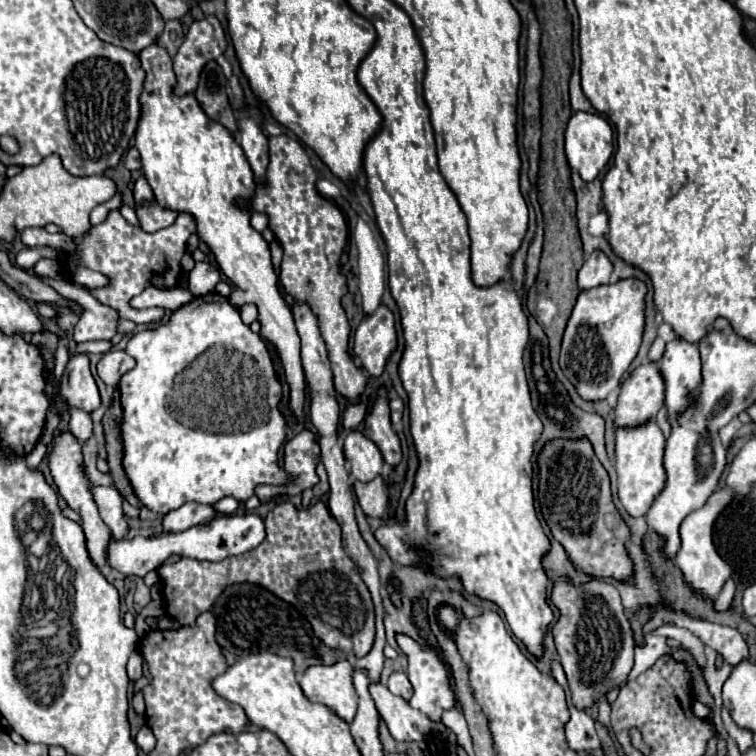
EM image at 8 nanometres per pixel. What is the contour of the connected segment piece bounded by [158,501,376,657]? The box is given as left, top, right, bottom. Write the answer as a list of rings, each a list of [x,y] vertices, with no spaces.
[[[288,501],[278,503],[266,517],[266,539],[248,553],[218,563],[196,559],[162,563],[158,575],[164,581],[166,613],[182,625],[192,625],[200,613],[210,611],[224,587],[250,581],[294,605],[328,647],[364,657],[374,643],[376,631],[370,591],[360,579],[360,571],[356,571],[352,559],[344,553],[340,525],[322,501],[306,509],[298,509]]]

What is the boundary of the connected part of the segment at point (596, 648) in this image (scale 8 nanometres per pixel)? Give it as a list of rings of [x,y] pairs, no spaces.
[[[560,577],[552,585],[550,601],[560,613],[552,627],[552,635],[560,663],[568,677],[572,703],[576,709],[586,711],[610,689],[620,687],[634,665],[634,639],[630,621],[620,603],[618,589],[614,583],[604,579],[590,579],[576,587],[566,577]]]

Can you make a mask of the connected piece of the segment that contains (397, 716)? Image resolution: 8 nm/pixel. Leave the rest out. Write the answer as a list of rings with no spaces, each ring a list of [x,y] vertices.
[[[370,683],[368,691],[396,741],[424,741],[432,735],[446,737],[442,723],[432,723],[424,713],[412,709],[408,701],[392,695],[382,683]]]

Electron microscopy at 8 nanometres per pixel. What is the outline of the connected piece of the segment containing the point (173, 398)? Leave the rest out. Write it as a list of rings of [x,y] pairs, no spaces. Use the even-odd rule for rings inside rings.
[[[216,291],[196,297],[174,311],[158,329],[136,333],[128,341],[126,353],[136,359],[136,367],[124,373],[118,385],[124,411],[124,469],[136,497],[148,509],[166,515],[188,501],[214,505],[226,495],[246,501],[258,485],[284,485],[288,481],[286,471],[278,467],[278,449],[286,439],[288,423],[280,411],[282,385],[268,343],[242,323],[238,307],[226,297]]]

